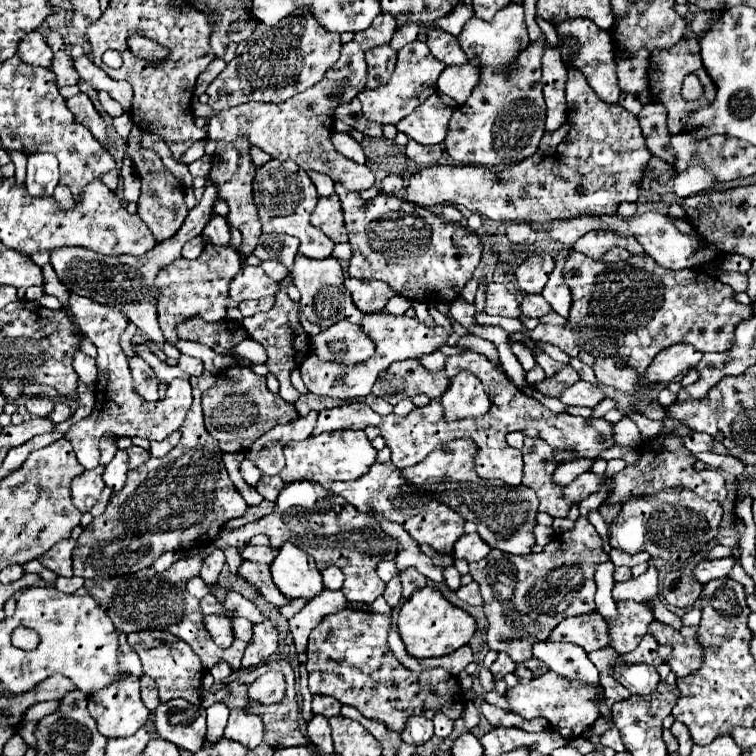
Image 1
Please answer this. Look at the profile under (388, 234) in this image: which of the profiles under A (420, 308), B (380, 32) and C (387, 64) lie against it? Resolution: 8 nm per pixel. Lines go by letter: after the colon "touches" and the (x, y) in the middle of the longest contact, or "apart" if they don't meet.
A: touches (421, 300)
B: touches (346, 188)
C: apart

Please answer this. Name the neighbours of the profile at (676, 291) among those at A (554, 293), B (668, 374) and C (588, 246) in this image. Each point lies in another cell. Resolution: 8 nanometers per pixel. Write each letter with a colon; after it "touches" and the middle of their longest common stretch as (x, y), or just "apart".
A: touches (566, 283)
B: touches (663, 350)
C: touches (586, 254)

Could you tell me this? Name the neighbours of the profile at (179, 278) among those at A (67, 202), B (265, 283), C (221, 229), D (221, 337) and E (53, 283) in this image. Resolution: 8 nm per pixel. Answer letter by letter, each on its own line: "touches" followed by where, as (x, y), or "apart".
A: apart
B: touches (232, 279)
C: touches (216, 244)
D: touches (195, 316)
E: apart

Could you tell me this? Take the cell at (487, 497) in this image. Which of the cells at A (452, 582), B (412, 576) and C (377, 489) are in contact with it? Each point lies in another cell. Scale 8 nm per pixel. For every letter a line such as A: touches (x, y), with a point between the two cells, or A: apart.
A: apart
B: apart
C: touches (430, 497)

